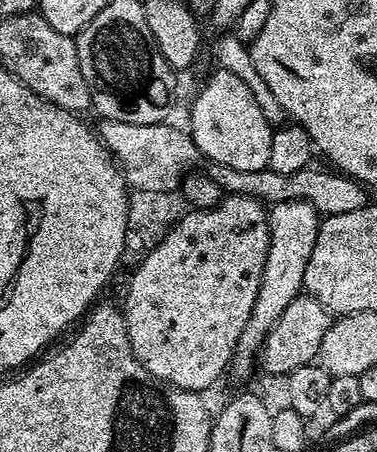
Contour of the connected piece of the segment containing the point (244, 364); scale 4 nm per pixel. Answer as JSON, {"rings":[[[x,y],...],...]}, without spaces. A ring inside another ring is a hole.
{"rings":[[[288,200],[269,205],[268,258],[264,262],[264,274],[260,278],[260,290],[256,294],[256,302],[252,306],[252,314],[236,342],[232,372],[238,376],[246,376],[256,368],[256,357],[261,353],[262,343],[272,330],[276,318],[288,310],[288,302],[292,302],[303,291],[304,270],[308,270],[308,258],[312,258],[312,246],[316,246],[316,234],[320,223],[320,213],[306,200]]]}

